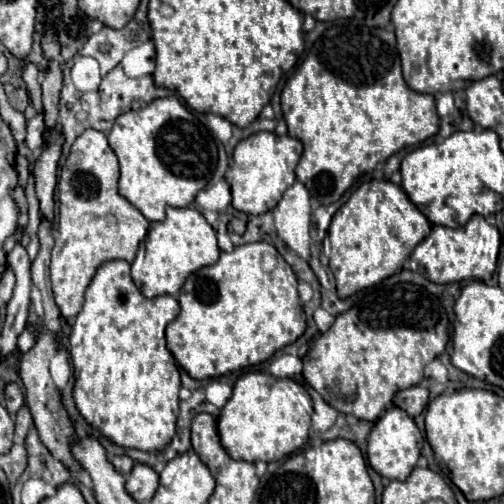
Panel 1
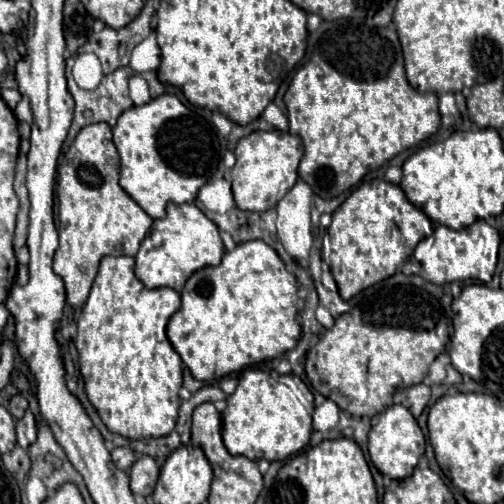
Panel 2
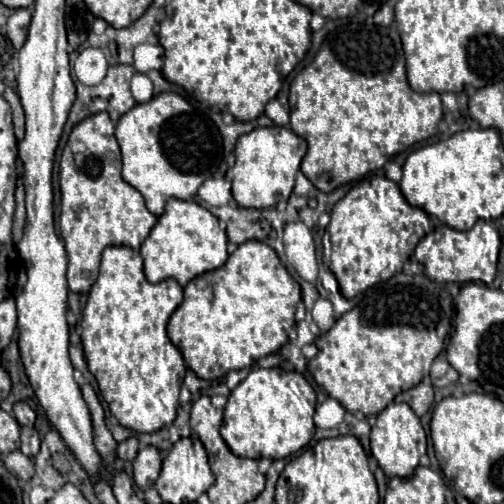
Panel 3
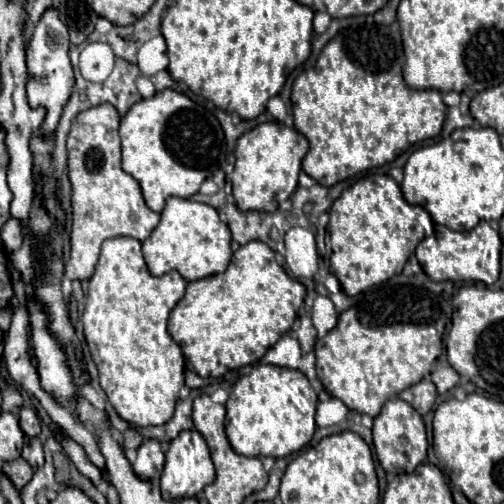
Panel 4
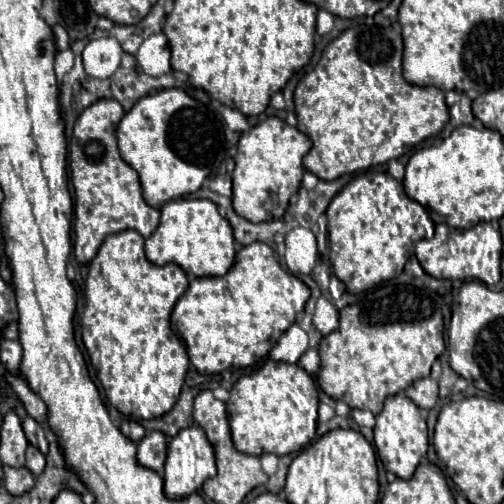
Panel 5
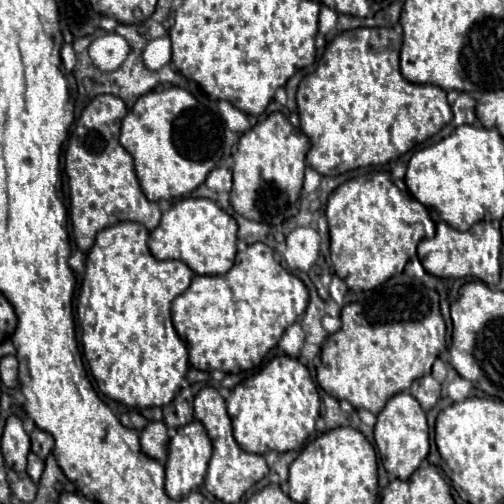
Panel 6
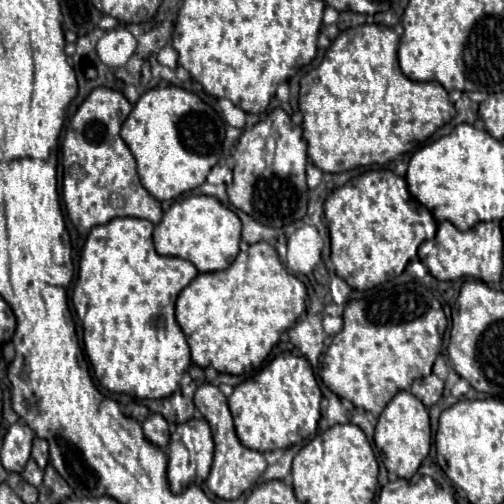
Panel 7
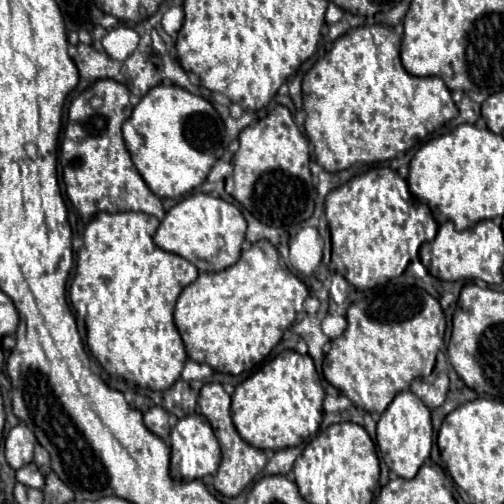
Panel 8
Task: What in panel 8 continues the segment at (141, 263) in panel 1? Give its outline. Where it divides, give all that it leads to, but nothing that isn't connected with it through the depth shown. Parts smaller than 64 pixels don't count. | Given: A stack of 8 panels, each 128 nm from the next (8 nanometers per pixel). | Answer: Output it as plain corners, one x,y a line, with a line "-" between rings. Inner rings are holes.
196,192
170,208
154,234
154,242
166,252
186,258
200,272
220,272
240,258
244,236
246,220
234,204
204,192

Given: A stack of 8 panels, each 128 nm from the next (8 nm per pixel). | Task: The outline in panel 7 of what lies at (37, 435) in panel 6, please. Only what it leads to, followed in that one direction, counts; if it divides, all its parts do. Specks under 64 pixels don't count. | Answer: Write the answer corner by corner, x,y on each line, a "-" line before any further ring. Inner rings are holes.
34,438
34,448
32,448
32,458
38,462
38,466
44,470
48,464
48,442
42,438

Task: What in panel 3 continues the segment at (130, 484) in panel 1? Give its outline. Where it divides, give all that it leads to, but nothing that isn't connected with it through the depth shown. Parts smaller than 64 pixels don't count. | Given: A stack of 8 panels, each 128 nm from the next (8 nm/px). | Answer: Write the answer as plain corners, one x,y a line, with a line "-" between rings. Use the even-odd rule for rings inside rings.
142,446
138,450
138,456
134,458
134,482
140,490
146,490
152,486
160,474
162,468
162,456
156,452
156,448

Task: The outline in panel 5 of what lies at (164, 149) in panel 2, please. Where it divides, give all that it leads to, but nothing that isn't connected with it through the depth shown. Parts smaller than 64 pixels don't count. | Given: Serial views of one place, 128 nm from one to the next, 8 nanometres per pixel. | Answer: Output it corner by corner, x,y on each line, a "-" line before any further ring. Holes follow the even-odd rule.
180,88
158,90
156,94
148,94
140,98
134,104
134,108
126,112
124,118
120,120
116,138
118,138
118,148
120,148
124,162
128,162
140,176
144,200
154,208
162,206
164,202
172,198
182,198
182,196
196,192
206,180
206,176
210,176
226,156
224,128
218,116
210,112
208,108
204,108
202,104
198,104
194,98
190,98

